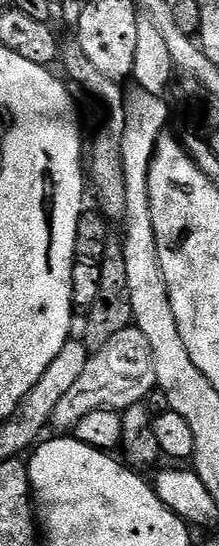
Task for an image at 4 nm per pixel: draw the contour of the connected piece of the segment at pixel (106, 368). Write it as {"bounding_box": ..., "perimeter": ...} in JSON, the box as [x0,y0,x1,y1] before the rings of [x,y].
{"bounding_box":[51,327,155,431],"perimeter":[[[134,327],[122,329],[109,339],[109,343],[105,343],[105,347],[94,350],[88,356],[85,371],[81,371],[77,383],[73,383],[73,387],[69,387],[69,392],[61,398],[61,403],[57,403],[51,425],[59,431],[74,430],[78,421],[100,411],[122,411],[131,405],[146,402],[147,392],[155,388],[153,351],[149,351],[145,335]]]}

